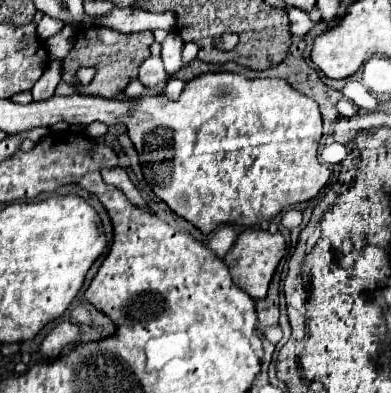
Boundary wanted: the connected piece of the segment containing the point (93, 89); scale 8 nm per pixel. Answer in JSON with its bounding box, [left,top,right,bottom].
[62,27,154,98]

